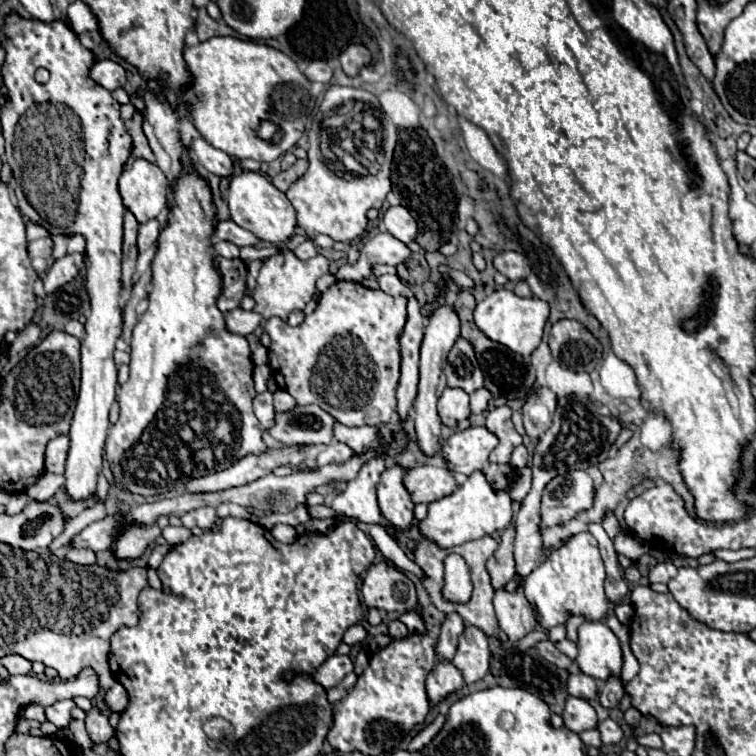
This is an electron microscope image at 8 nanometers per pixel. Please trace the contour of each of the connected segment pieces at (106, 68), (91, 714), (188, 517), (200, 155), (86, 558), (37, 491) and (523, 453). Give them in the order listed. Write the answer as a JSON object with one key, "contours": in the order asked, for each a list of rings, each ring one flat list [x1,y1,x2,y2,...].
{"contours":[[[111,59,95,61,89,75,95,83,105,87,107,91,113,91,113,89,125,85,125,69,119,63,111,61]],[[91,707,91,709,87,711,85,727,87,727,89,737,91,737,95,743,105,743,109,737,115,735,113,727,111,727,109,721,107,721,107,715,105,715,101,709,95,709,95,707]],[[199,507,195,511,189,511,181,517,181,523,187,527,187,529,193,529,193,527,201,527,205,531,209,531,217,521,217,513,213,507]],[[193,139,189,145,189,155,207,173,213,173,217,177,225,177,225,175,233,173,231,157,225,151,211,147,205,139]],[[71,549,67,553,67,559,79,565,93,565,97,561,97,555,95,551,89,551,89,549]],[[45,473,41,475,41,479,27,489,27,495,35,501,49,501,61,487,63,487,65,479,63,475,55,475,55,473]],[[525,445,515,447,515,451,513,451,513,455,511,455,511,465,513,465,515,469,523,469,523,467,527,465,527,461,529,461,529,453,527,453]]]}

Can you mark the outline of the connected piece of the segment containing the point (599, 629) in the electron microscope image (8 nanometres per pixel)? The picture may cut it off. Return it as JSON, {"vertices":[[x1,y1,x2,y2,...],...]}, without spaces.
{"vertices":[[585,621,577,629,577,659,575,663,585,675,605,681,609,675,619,675,623,653,617,635,603,621]]}

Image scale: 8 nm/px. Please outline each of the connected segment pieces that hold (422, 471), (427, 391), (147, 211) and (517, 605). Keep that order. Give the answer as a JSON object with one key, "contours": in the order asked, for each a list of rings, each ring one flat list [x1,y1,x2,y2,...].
{"contours":[[[427,463,423,467,409,469,405,487,411,493,413,503,433,503,445,495,451,495,459,485,447,467]],[[441,303,435,307,435,311,429,315,429,323,425,327,423,343,421,343,421,359,419,359,419,389,417,397,413,401,413,419,415,419,415,431,419,439,419,447,425,455,441,459,441,419,437,413,437,399,441,397,445,389,445,361,447,353,453,347,453,343,459,337,459,317,453,305]],[[135,159,133,165,119,177,123,203,139,223,155,219,167,205,167,187,169,183,163,171,145,159]],[[521,583,515,591,507,591,503,587,497,589,493,595,493,605,499,619,499,627,509,635,509,639,523,639,537,627,535,611,525,599]]]}

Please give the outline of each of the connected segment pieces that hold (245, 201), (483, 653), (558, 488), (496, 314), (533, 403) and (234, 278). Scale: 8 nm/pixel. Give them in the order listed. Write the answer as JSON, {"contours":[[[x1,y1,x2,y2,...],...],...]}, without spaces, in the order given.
{"contours":[[[243,171,231,179,229,195,227,195,227,207,229,207,231,219,239,227,257,235,261,241,281,245,295,233,297,221,295,221,293,205,285,197,285,193,281,193,265,175,261,175,257,171]],[[467,625,459,637,459,647,453,657,453,665,463,671,465,683,475,683,489,671,489,641,487,635,473,625]],[[587,471,557,475,545,487,541,501,541,527,555,527,573,519,579,511,593,507,593,479]],[[497,289,477,303,477,309,473,315,475,315,477,327,489,339,493,339,493,341,497,341,497,343,501,343,501,345,509,347,511,351,525,357,525,355,533,353,541,343,543,327,549,317,549,303,545,303,543,299,537,299,537,297,523,299,511,289]],[[541,387,527,399,527,403,523,405,523,425,529,437,539,439,549,429,555,407,557,399,549,387]],[[213,253,213,261,217,271,221,273,223,285,221,295,217,297,217,307,225,313,231,309,237,309,241,299,245,297,245,277,247,277,247,265,241,259,225,259,221,255]]]}

